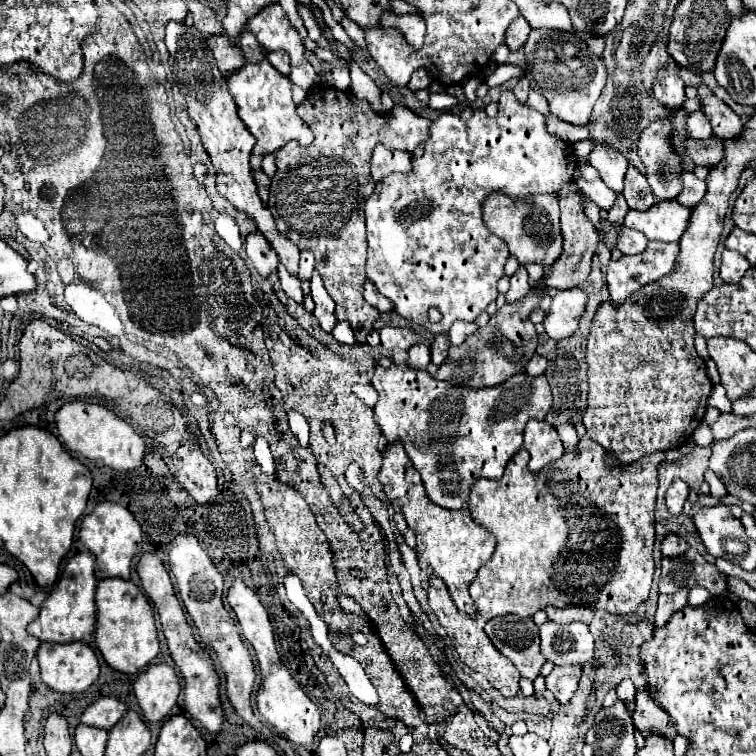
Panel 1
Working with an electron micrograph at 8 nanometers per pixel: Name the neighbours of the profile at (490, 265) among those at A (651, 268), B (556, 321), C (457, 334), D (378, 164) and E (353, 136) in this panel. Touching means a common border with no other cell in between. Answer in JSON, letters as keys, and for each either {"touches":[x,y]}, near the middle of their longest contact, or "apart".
{"A":"apart","B":"apart","C":{"touches":[456,321]},"D":{"touches":[396,172]},"E":{"touches":[366,231]}}

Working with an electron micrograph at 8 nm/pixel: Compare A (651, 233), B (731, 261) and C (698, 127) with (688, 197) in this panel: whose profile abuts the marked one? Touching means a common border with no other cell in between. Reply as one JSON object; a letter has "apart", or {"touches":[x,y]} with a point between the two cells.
{"A":{"touches":[682,205]},"B":"apart","C":"apart"}

